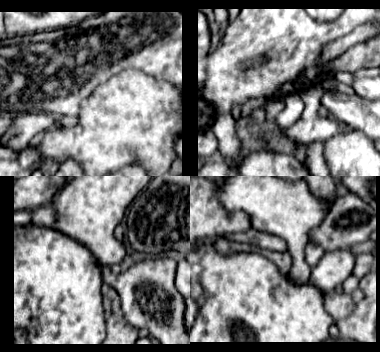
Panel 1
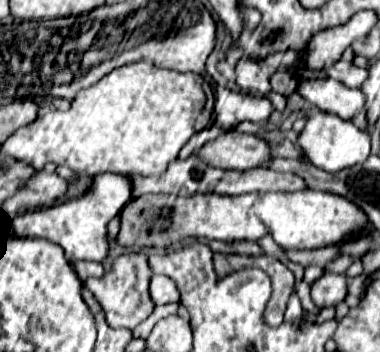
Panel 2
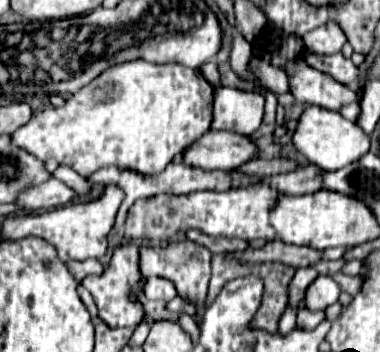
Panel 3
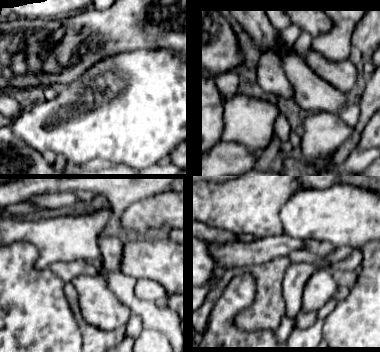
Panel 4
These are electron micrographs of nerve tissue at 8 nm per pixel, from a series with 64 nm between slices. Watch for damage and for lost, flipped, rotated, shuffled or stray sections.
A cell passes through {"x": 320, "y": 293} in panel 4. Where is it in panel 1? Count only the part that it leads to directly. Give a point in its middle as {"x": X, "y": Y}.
{"x": 335, "y": 267}

